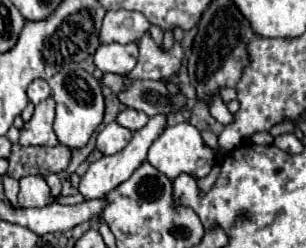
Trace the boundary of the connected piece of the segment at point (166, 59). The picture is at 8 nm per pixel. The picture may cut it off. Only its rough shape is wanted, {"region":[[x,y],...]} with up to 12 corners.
{"region":[[146,32],[130,78],[160,82],[178,76],[180,42],[166,50]]}

